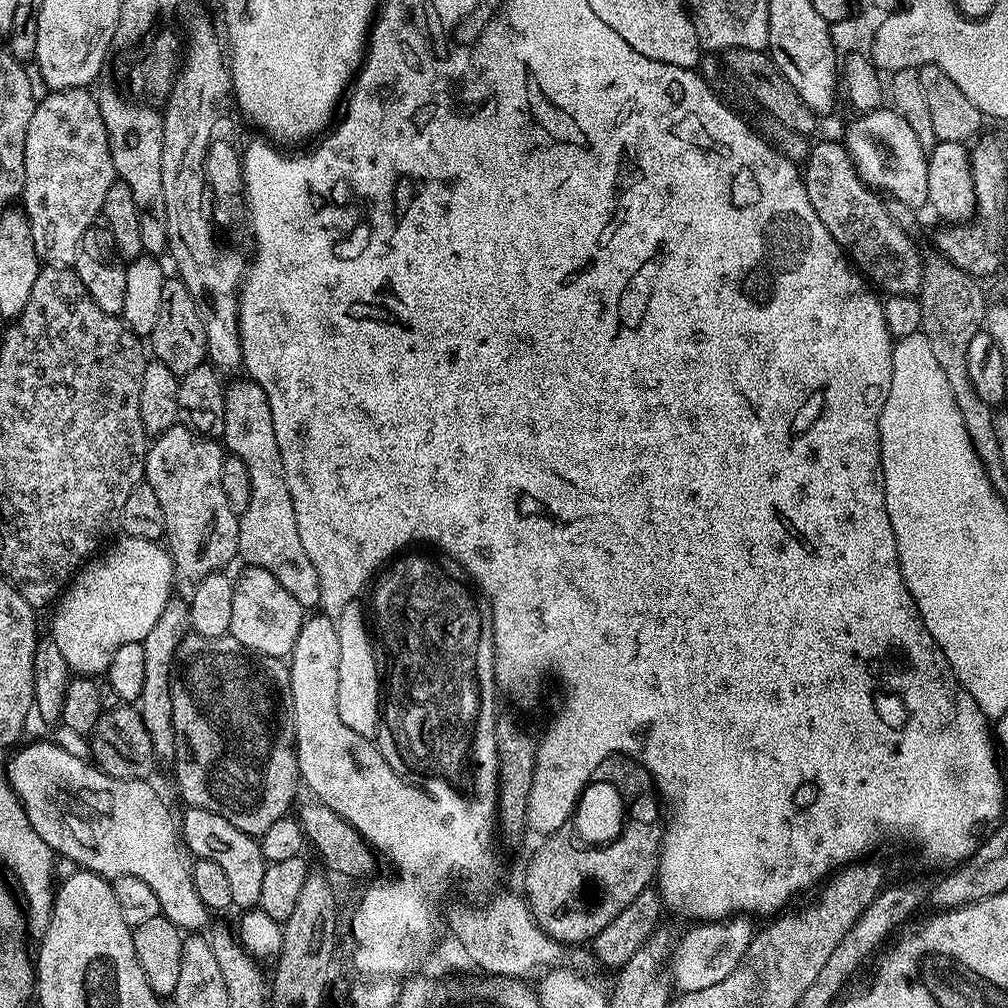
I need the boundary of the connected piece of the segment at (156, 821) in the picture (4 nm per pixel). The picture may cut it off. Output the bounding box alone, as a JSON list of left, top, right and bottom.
[6,738,210,930]

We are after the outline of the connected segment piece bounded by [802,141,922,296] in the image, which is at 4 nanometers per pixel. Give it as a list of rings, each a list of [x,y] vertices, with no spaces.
[[[820,142],[814,145],[802,175],[815,213],[853,265],[881,293],[894,296],[919,293],[922,257],[912,245],[912,236],[889,216],[884,200],[862,182],[843,143]]]

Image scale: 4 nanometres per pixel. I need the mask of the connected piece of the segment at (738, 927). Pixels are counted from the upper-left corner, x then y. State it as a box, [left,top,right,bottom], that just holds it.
[670,918,754,992]

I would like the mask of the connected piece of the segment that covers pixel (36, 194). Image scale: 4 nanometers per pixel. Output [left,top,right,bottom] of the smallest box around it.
[22,88,118,266]

